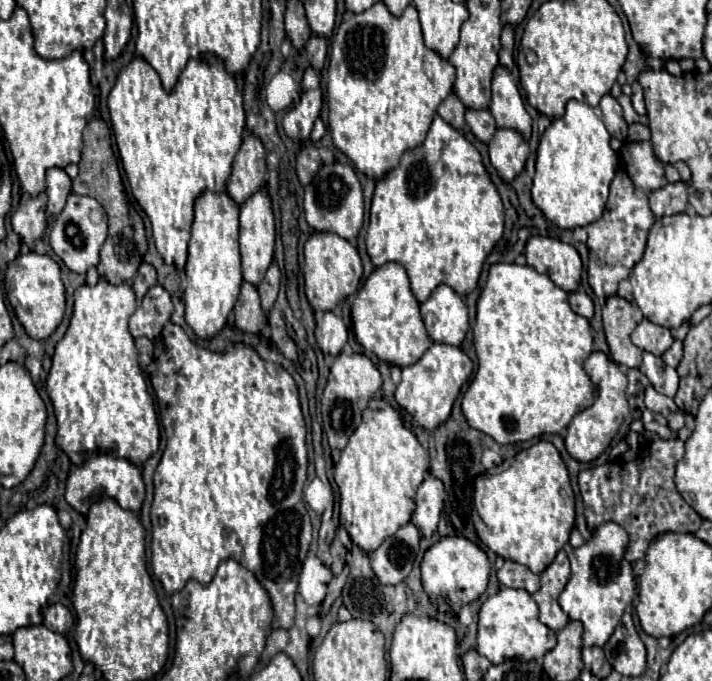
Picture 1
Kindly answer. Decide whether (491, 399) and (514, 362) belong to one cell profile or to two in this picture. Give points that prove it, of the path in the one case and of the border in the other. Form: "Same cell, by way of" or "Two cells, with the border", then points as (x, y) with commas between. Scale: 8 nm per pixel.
Same cell, by way of (497, 380), (506, 371)

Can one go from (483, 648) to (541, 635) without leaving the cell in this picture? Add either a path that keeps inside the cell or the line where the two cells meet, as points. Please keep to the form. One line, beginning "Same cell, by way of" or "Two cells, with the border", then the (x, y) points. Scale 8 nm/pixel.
Same cell, by way of (507, 621), (518, 613), (533, 631)

